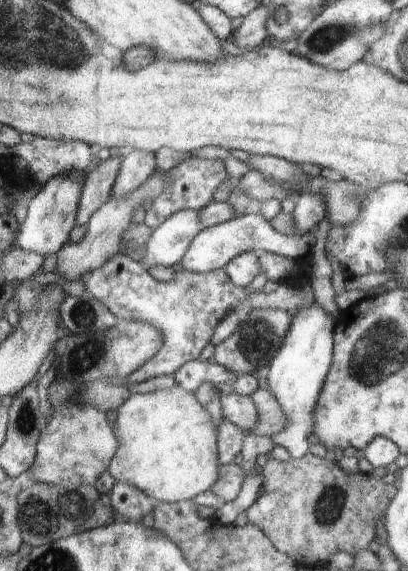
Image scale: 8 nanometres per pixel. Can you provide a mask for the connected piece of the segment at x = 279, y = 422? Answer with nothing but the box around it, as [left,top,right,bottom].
[250,388,287,437]

